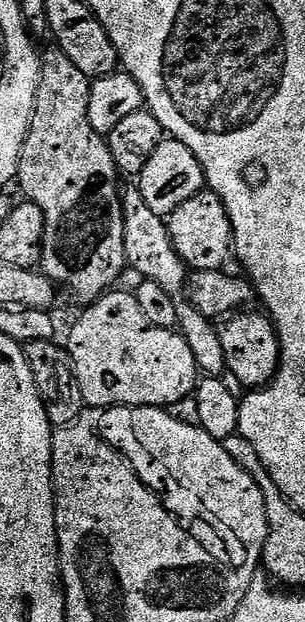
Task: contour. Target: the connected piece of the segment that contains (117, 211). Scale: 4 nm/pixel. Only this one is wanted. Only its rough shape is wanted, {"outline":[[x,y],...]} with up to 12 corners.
{"outline":[[41,56],[17,184],[41,271],[82,302],[128,267],[121,173],[91,80]]}

